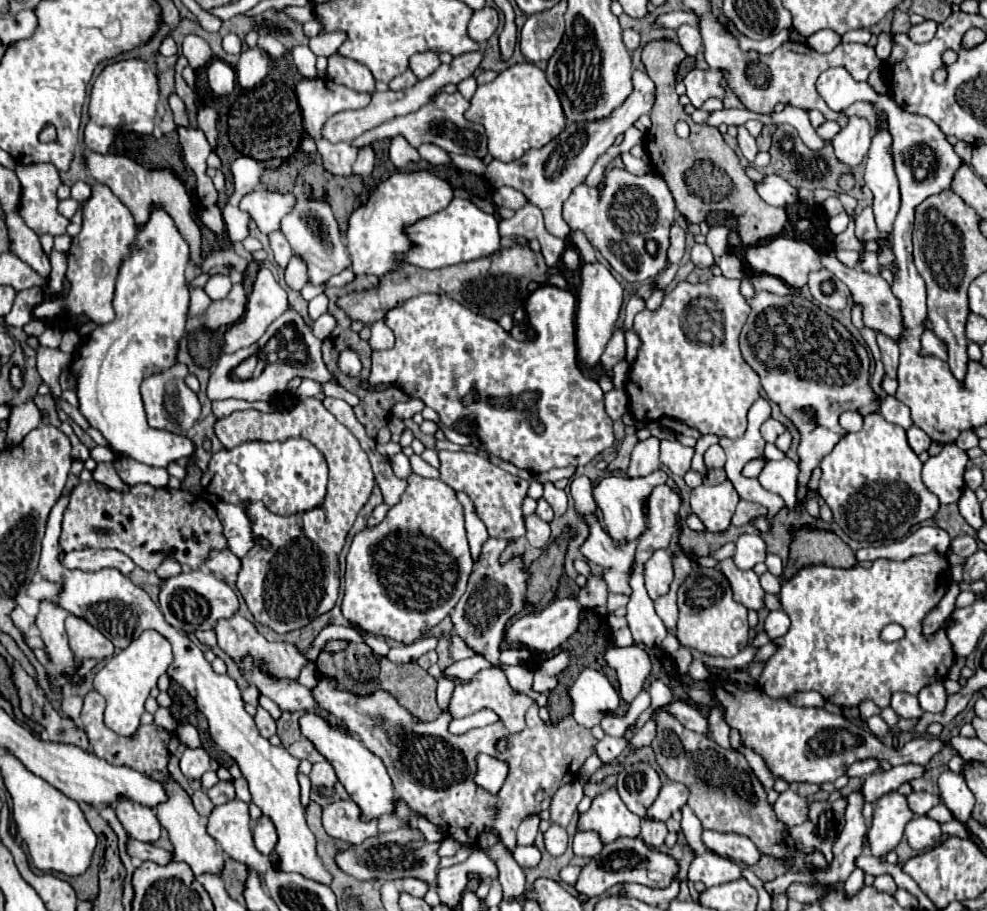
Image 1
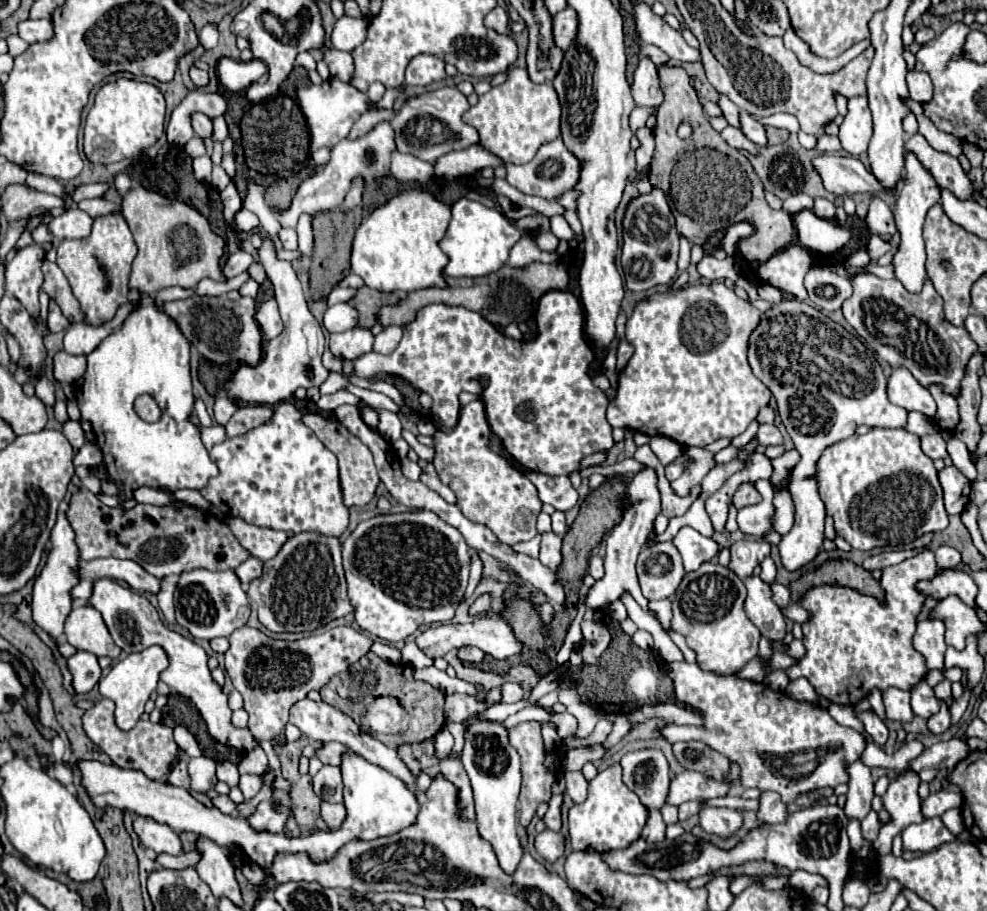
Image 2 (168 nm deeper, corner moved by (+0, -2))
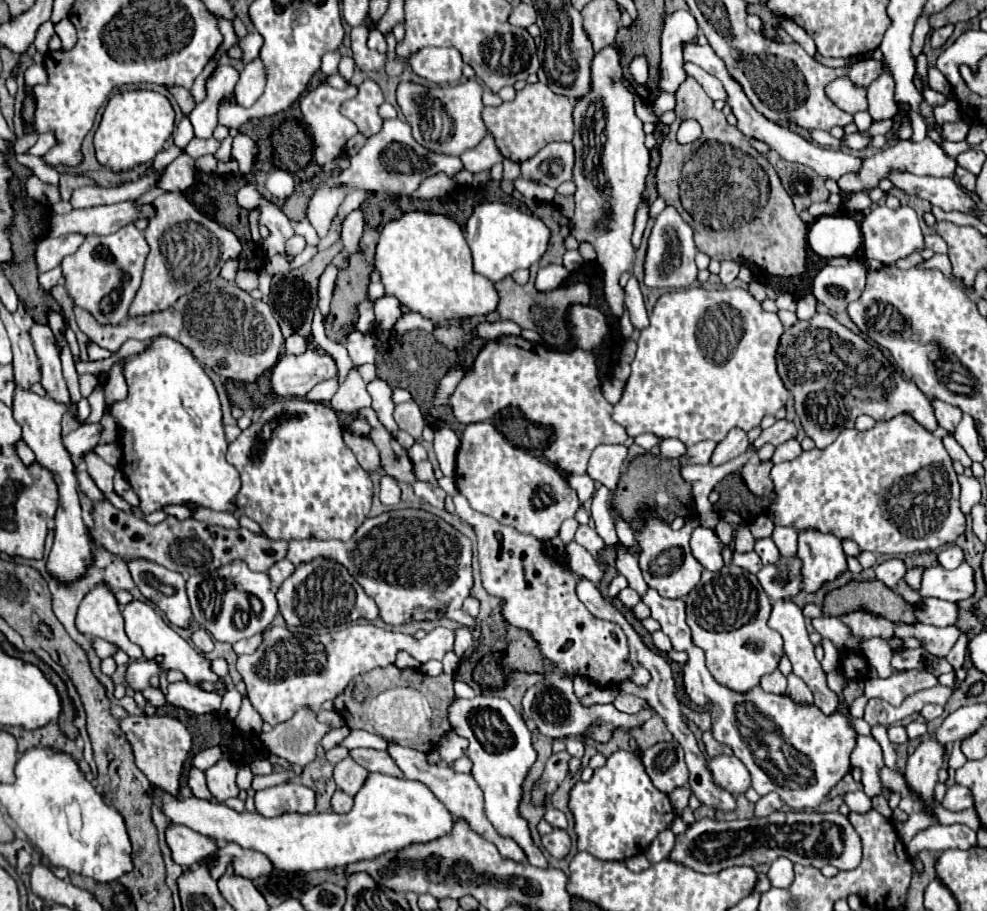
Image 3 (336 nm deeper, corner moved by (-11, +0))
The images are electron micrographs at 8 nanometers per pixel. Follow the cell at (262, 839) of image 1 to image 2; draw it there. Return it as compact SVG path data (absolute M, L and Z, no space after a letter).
M263 801L257 805L255 813L249 817L249 825L255 831L269 831L269 833L281 833L285 821L291 817L291 811L281 805L279 809L273 807L271 801Z

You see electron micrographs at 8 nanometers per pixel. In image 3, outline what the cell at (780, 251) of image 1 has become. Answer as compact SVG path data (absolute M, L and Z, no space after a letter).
M814 295L802 297L802 299L798 301L798 309L796 309L798 319L808 321L808 317L814 317L814 313L816 313L816 299L814 299Z

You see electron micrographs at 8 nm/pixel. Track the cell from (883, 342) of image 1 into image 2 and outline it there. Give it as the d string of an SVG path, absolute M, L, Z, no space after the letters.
M905 367L891 369L891 375L887 379L887 395L889 401L899 407L919 411L927 417L935 415L935 399L925 387L921 387L921 383L917 383L917 379L913 379L909 371L905 371Z

